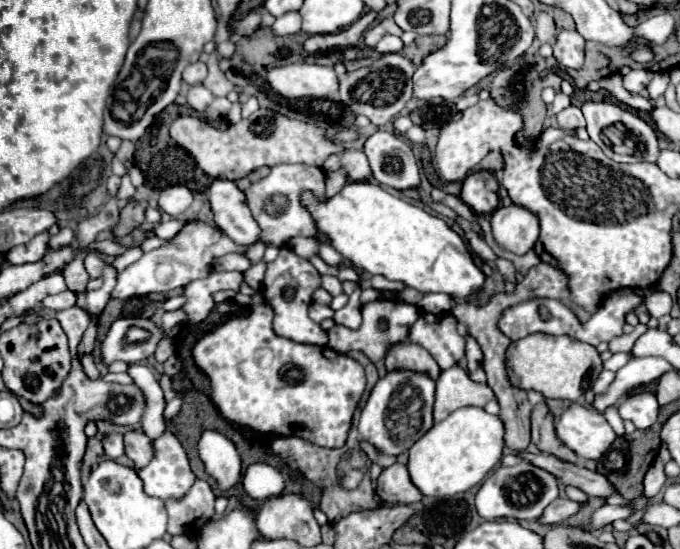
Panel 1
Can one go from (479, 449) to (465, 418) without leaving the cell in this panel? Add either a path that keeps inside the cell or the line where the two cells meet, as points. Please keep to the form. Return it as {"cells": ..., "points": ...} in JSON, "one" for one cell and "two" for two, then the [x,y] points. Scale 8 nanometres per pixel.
{"cells":"one","points":[[482,433]]}

